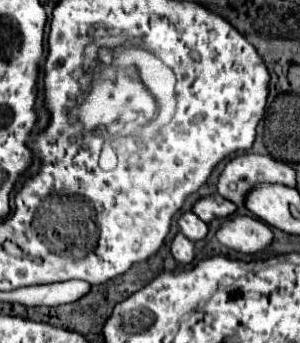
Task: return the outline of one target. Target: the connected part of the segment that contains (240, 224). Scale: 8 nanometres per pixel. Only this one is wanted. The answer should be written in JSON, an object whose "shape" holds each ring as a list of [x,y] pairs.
{"shape":[[[236,216],[232,220],[222,222],[220,230],[216,232],[216,238],[222,246],[230,250],[242,254],[258,254],[272,244],[274,234],[272,228],[258,218]]]}

